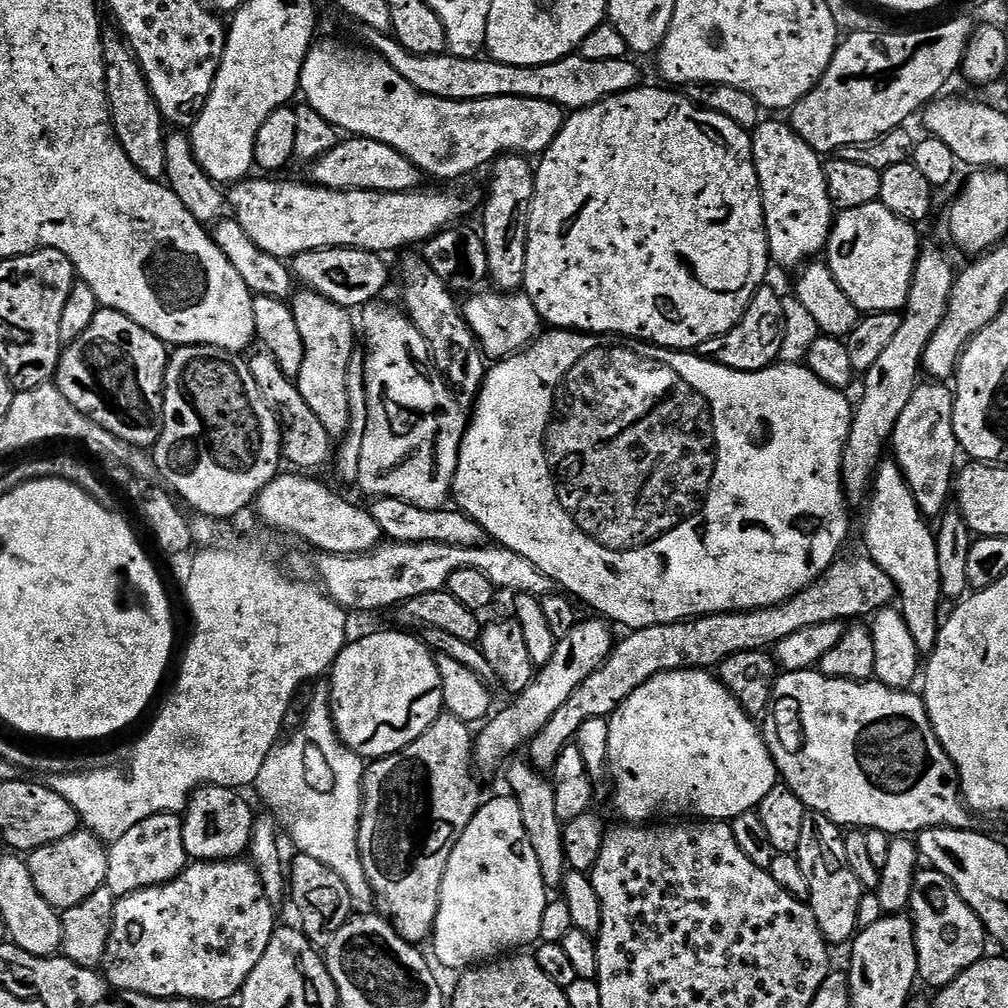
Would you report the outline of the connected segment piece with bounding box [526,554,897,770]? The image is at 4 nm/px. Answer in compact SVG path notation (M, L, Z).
M860 554L857 560L837 559L806 590L794 598L769 608L759 608L749 612L723 612L709 616L697 616L694 620L679 620L673 624L646 626L627 633L624 641L613 647L611 654L598 670L594 670L580 686L554 710L541 732L532 737L526 748L526 756L533 768L550 770L562 750L573 743L576 731L582 722L603 720L612 713L638 686L650 682L663 672L676 672L680 668L699 668L701 670L719 669L720 663L730 654L743 652L762 652L775 649L782 638L806 630L806 626L818 626L826 622L856 622L865 616L881 612L897 599L896 587L867 554Z

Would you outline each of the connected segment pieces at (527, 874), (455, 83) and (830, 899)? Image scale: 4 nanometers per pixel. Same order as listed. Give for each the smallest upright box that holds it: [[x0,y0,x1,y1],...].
[[430,794,541,970],[363,28,639,111],[795,811,866,945]]

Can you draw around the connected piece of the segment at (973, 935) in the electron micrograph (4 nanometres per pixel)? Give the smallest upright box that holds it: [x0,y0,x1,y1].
[908,870,986,990]

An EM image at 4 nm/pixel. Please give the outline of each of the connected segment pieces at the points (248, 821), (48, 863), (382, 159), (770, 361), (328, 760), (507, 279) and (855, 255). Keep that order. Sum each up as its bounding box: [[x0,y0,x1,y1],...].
[[182,786,254,862],[27,830,108,910],[311,138,422,192],[698,286,784,372],[254,699,374,901],[482,154,536,292],[826,203,922,314]]

